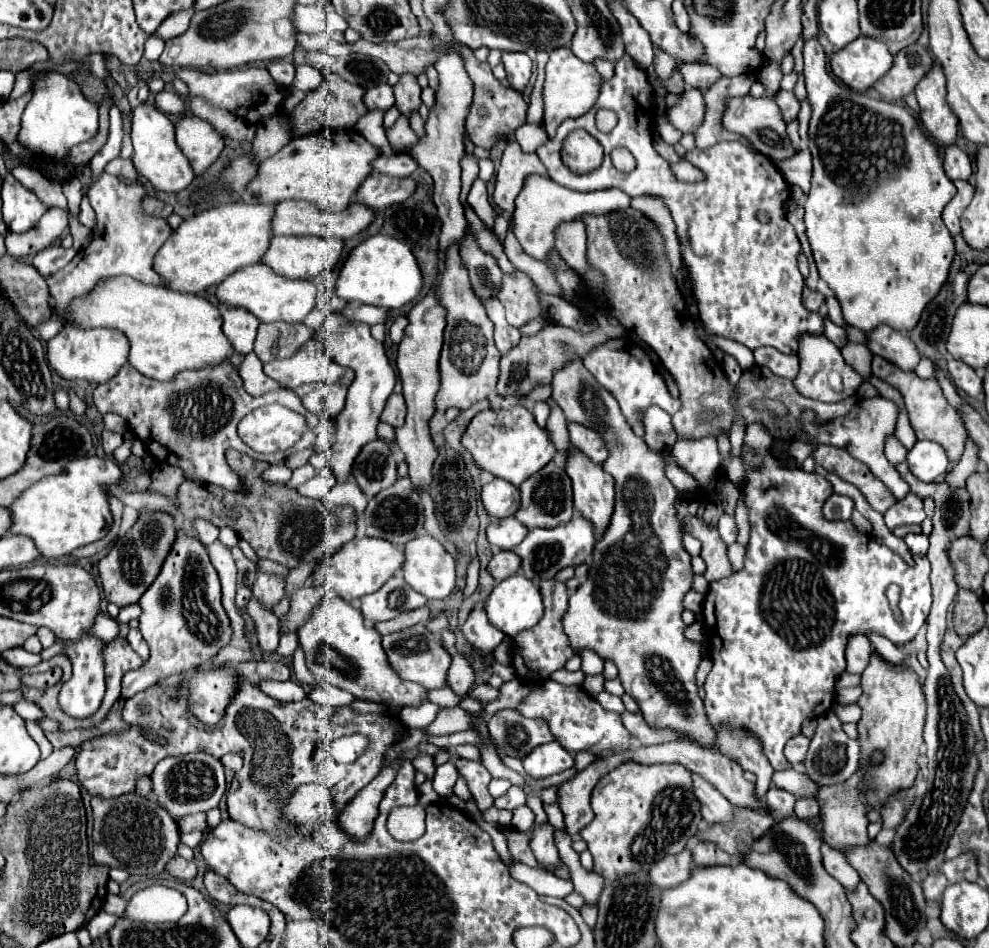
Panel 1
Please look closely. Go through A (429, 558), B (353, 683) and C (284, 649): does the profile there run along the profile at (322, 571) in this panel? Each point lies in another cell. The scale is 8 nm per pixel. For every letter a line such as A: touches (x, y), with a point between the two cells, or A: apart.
A: touches (405, 559)
B: touches (342, 597)
C: apart

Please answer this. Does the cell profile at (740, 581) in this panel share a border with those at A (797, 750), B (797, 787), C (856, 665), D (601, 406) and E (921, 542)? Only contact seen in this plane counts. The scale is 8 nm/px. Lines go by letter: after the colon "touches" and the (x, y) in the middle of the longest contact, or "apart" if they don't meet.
A: touches (784, 749)
B: touches (784, 769)
C: touches (846, 645)
D: touches (708, 715)
E: touches (919, 554)

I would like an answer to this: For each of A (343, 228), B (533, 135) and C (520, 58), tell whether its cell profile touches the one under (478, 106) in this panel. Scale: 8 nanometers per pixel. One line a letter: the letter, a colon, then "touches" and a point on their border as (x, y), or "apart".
A: apart
B: touches (517, 128)
C: touches (515, 89)

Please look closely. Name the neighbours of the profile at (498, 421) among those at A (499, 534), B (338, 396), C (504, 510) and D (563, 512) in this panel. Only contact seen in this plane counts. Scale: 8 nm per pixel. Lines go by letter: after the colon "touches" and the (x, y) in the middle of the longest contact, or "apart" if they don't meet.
A: apart
B: apart
C: touches (507, 481)
D: touches (538, 471)

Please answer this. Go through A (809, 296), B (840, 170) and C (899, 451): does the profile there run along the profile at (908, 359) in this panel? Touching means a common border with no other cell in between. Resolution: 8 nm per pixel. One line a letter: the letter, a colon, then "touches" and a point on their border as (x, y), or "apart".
A: apart
B: touches (887, 325)
C: apart

